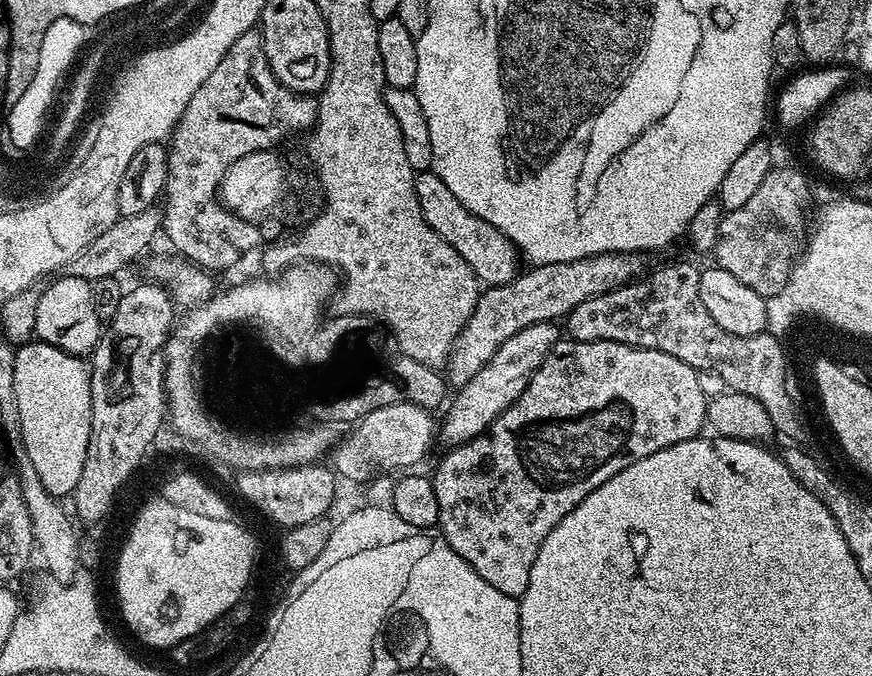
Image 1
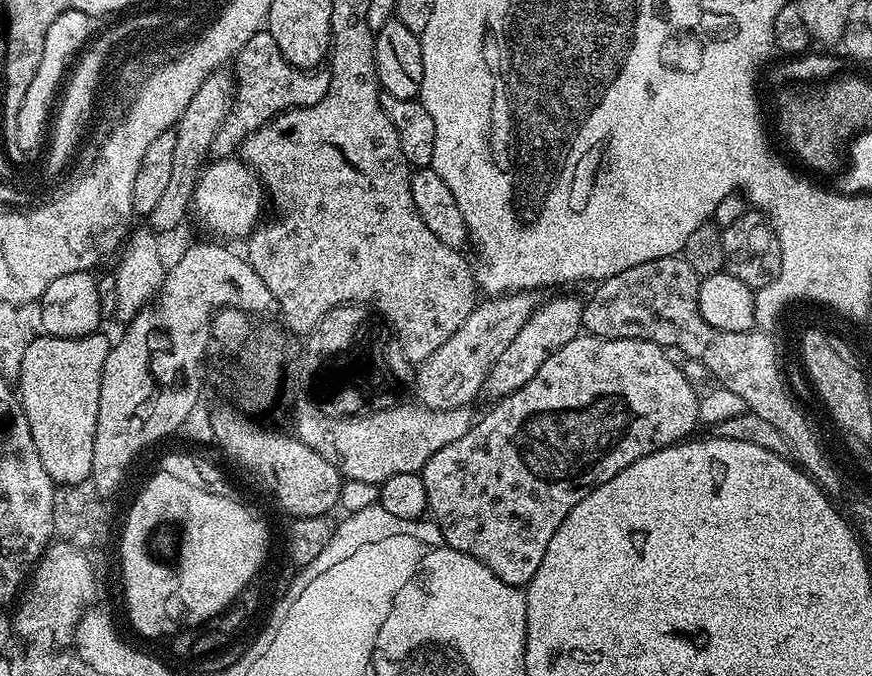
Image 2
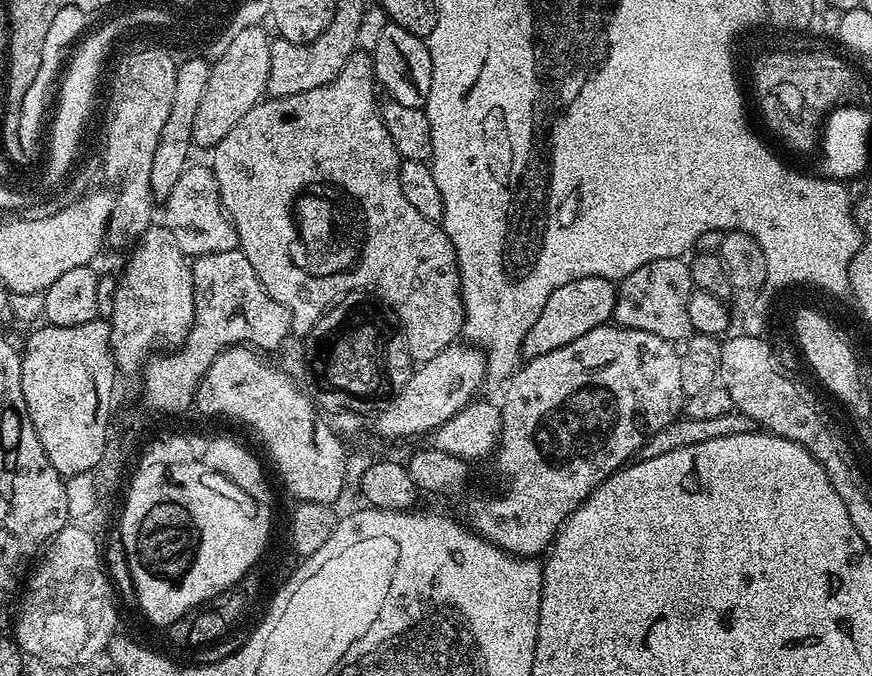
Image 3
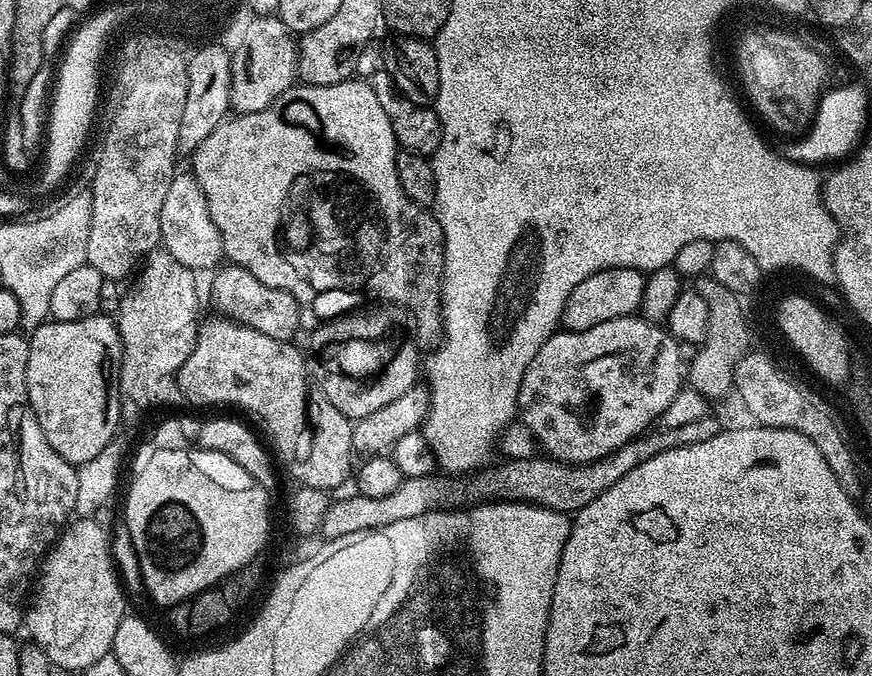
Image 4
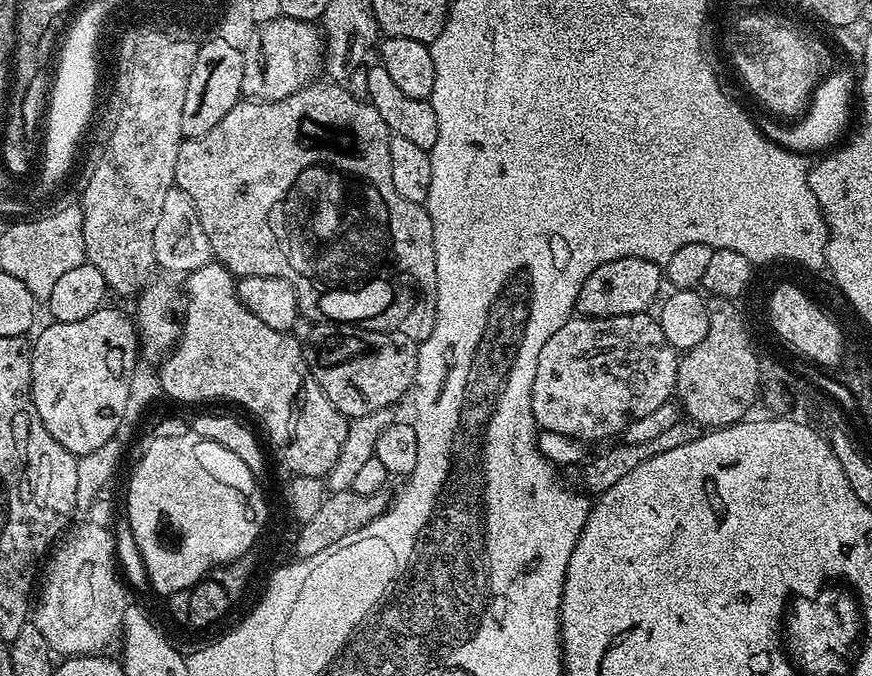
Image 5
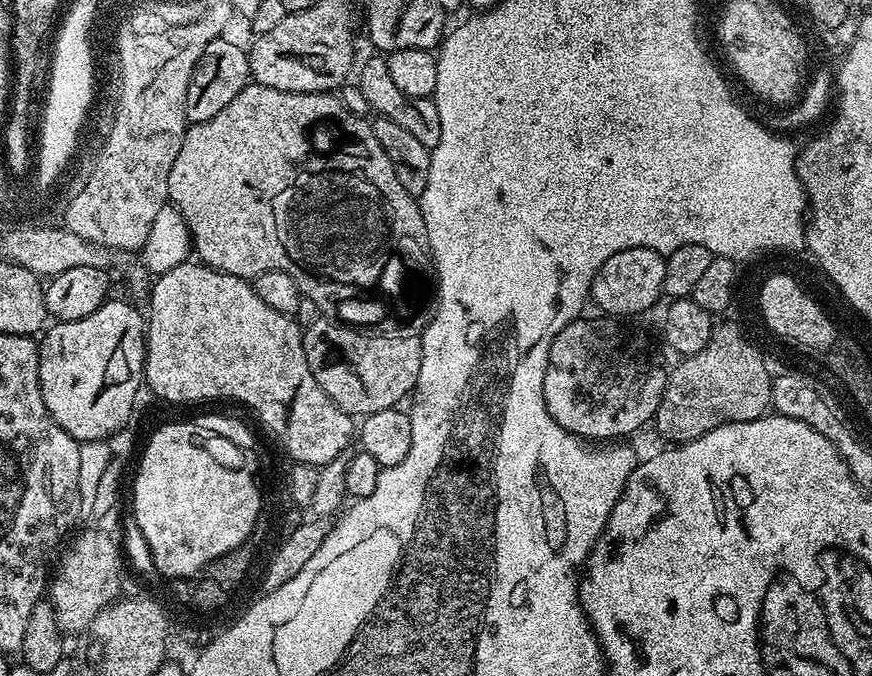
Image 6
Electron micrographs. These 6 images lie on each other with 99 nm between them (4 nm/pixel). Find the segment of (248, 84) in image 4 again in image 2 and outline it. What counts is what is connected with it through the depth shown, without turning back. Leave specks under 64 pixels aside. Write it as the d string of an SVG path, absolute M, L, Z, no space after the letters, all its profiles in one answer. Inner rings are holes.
M224 70L209 74L202 82L202 86L198 86L194 98L190 98L190 106L186 106L186 110L174 125L176 133L174 170L170 170L170 183L166 186L158 206L154 206L154 210L146 216L146 220L150 222L148 224L157 233L174 231L183 220L184 214L189 213L192 191L196 188L202 165L209 159L208 151L211 150L212 143L214 145L217 143L218 133L230 115L234 99L234 80L229 73L228 76Z

